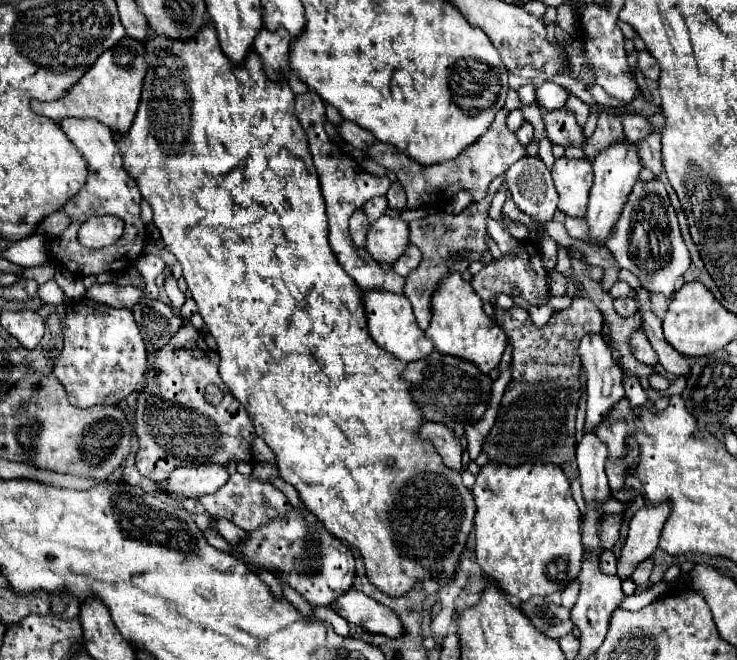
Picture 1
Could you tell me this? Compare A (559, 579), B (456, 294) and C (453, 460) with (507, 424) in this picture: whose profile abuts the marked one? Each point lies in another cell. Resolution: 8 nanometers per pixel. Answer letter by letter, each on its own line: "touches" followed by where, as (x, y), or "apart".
A: touches (534, 461)
B: touches (501, 328)
C: apart

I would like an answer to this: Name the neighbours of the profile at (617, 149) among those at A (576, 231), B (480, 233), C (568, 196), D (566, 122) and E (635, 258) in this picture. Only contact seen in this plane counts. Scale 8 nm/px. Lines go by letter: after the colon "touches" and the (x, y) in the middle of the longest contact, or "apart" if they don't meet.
A: touches (588, 228)
B: apart
C: touches (590, 190)
D: apart
E: touches (621, 211)

